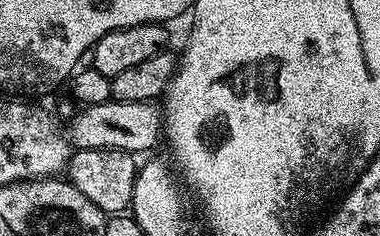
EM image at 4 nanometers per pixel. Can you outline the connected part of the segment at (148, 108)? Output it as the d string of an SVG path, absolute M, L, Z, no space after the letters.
M117 101L83 107L71 119L69 138L78 149L117 149L140 153L147 151L155 142L160 142L165 124L160 108L154 102Z

